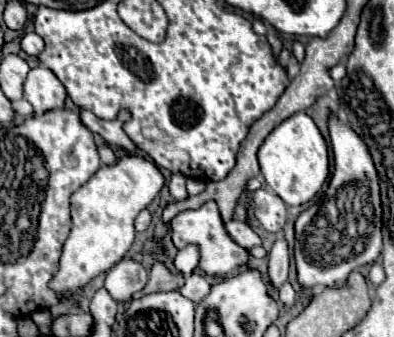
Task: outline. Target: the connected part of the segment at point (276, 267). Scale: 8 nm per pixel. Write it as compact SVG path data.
M279 237L269 253L269 281L277 291L287 281L287 271L289 271L289 249L285 239Z

